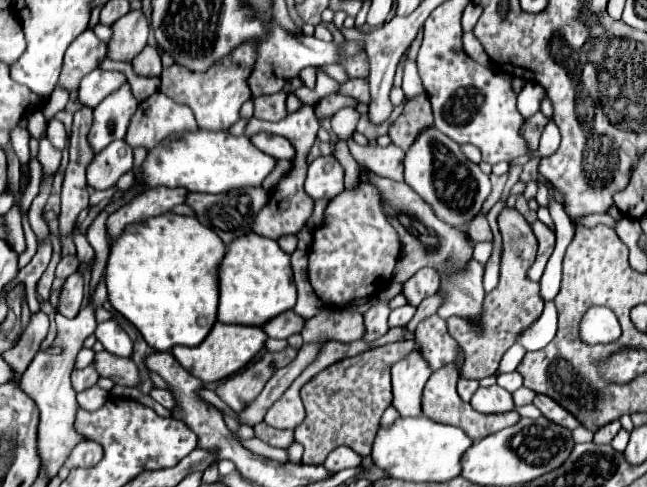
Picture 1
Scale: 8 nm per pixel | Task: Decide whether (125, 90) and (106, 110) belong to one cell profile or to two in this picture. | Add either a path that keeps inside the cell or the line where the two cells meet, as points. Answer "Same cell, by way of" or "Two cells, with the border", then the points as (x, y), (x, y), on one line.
Same cell, by way of (116, 103)

